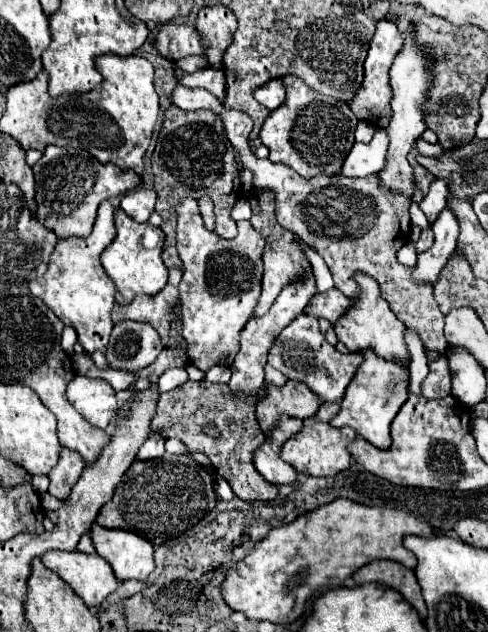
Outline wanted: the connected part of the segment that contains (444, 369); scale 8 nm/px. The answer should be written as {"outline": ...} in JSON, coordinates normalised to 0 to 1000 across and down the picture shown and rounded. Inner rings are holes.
{"outline":[[[900,563],[900,570],[879,576],[879,592],[863,611],[863,627],[875,633],[895,633],[895,630],[912,630],[920,623],[924,623],[920,579],[916,579],[916,570],[908,563]]]}

